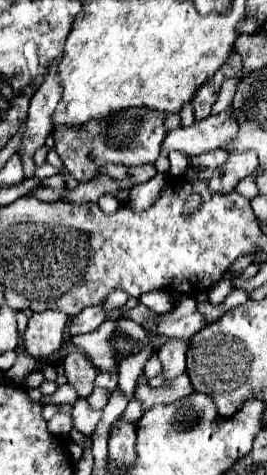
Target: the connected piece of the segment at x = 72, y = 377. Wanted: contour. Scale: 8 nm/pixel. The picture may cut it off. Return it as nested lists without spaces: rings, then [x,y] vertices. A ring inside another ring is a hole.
[[[71,352],[65,358],[63,366],[65,366],[67,382],[75,388],[77,396],[87,398],[93,392],[93,382],[95,382],[95,376],[97,376],[97,370],[91,364],[91,360],[81,352]]]

